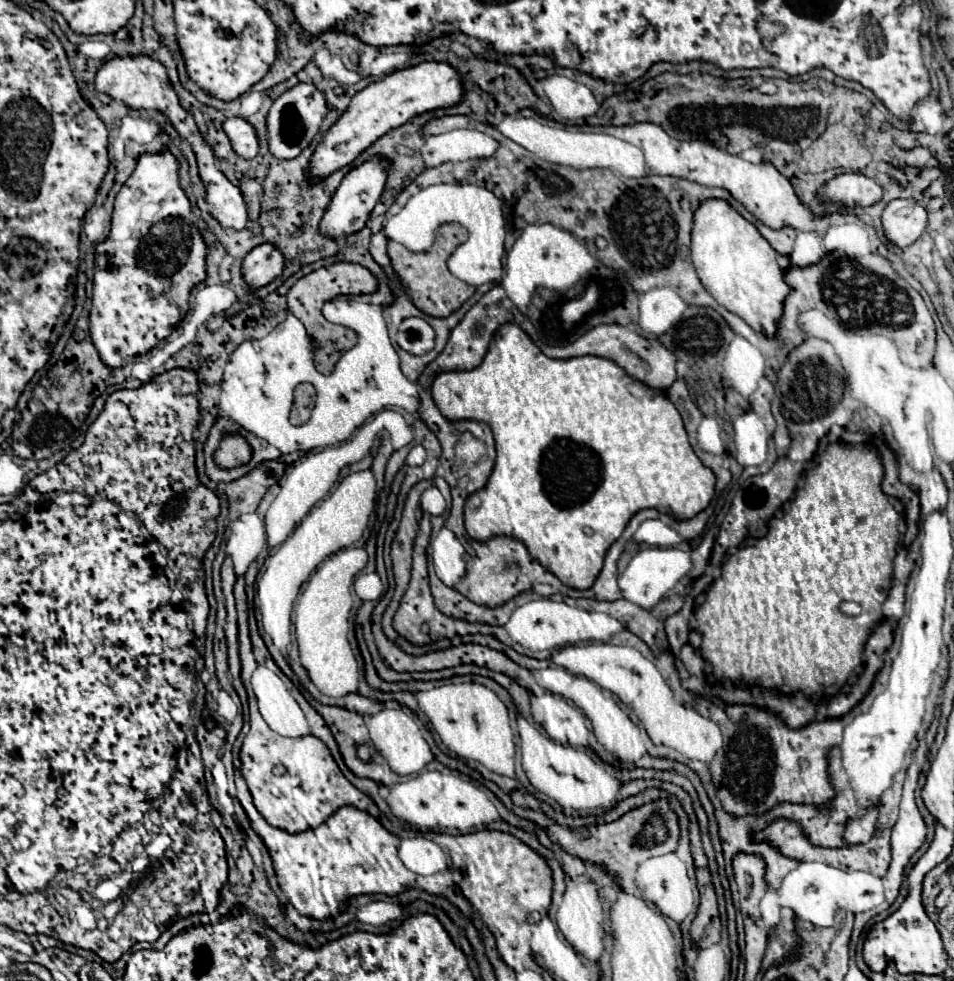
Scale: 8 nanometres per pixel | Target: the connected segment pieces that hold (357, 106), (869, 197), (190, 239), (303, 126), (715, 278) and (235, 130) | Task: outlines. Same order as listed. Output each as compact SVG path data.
M420 63L414 67L406 67L386 75L384 79L370 83L362 91L358 91L346 111L338 117L338 121L326 131L324 139L316 147L306 167L306 181L318 183L330 177L334 171L350 165L364 149L368 149L376 139L386 135L390 129L404 125L414 115L422 115L424 111L452 107L462 99L462 83L458 73L448 63Z
M860 173L836 175L828 183L824 183L816 193L816 199L820 203L838 201L848 207L868 207L880 201L880 197L882 197L882 187L870 177Z
M164 151L164 153L158 153L158 155L142 155L138 159L138 165L136 165L134 173L128 177L128 181L122 185L122 189L120 189L120 193L116 197L114 215L112 215L112 231L110 231L108 239L96 247L96 261L98 261L98 267L94 269L94 295L92 295L92 309L90 309L90 337L92 337L92 341L94 341L94 345L96 345L98 353L100 353L100 359L108 367L122 367L120 365L122 357L126 357L126 355L130 355L130 357L144 355L174 331L176 323L180 323L182 317L188 311L188 295L190 295L192 287L206 279L206 245L202 241L202 235L200 235L198 227L194 225L194 219L192 219L192 213L190 213L190 201L184 195L184 191L180 189L178 161L176 161L176 157L172 153Z
M298 83L296 87L282 93L270 107L266 117L266 129L268 129L268 147L270 153L278 159L294 159L302 153L302 149L308 147L312 137L318 133L318 127L328 113L324 95L310 83Z
M722 199L704 201L692 227L692 263L706 291L728 311L742 317L756 333L774 337L782 317L788 285L776 263L776 251L740 213L732 211Z
M228 117L224 121L224 133L228 135L232 149L238 157L252 159L258 153L258 137L254 127L242 117Z

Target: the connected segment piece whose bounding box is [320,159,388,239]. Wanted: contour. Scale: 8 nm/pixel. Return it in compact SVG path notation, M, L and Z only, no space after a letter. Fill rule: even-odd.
M372 159L372 161L362 163L360 167L354 167L342 179L342 183L340 183L338 191L334 193L324 217L320 219L320 233L324 237L336 239L340 235L352 235L366 225L376 201L382 195L382 189L386 183L386 167L388 167L388 163L384 163L384 159Z

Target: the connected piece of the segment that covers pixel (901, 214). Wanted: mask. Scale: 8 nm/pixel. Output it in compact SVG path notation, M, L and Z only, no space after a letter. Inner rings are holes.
M894 199L882 211L884 235L896 247L914 243L928 225L926 209L914 199Z

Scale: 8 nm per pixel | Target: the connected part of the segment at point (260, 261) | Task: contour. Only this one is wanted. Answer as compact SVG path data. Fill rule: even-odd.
M264 243L244 257L242 277L246 281L246 287L250 291L256 291L280 277L282 269L284 255L280 255L280 251L276 251L276 247L272 247L270 243Z

